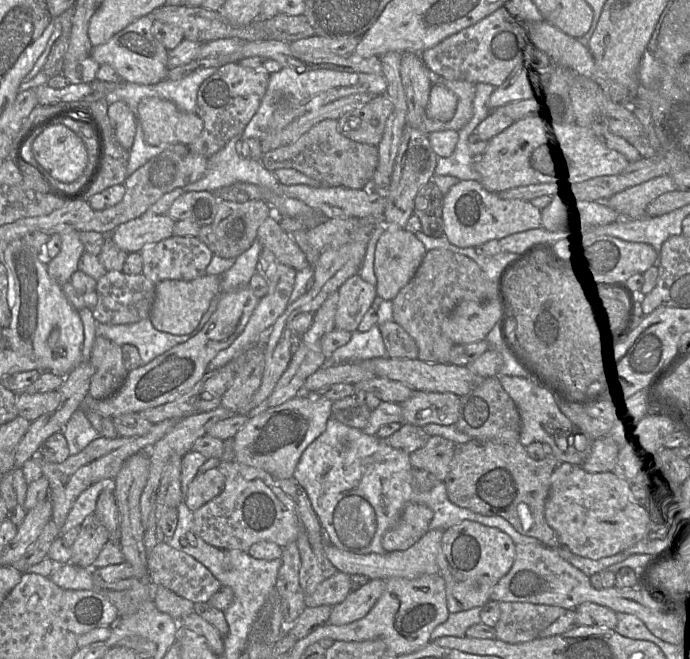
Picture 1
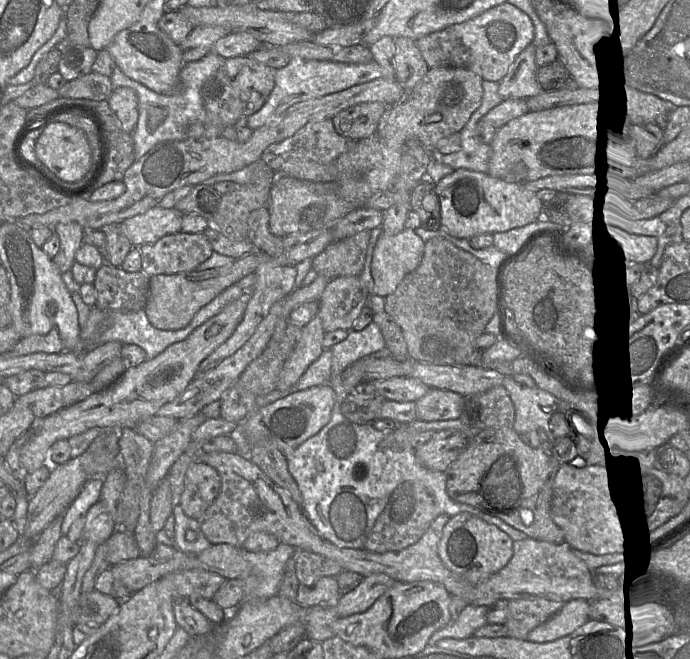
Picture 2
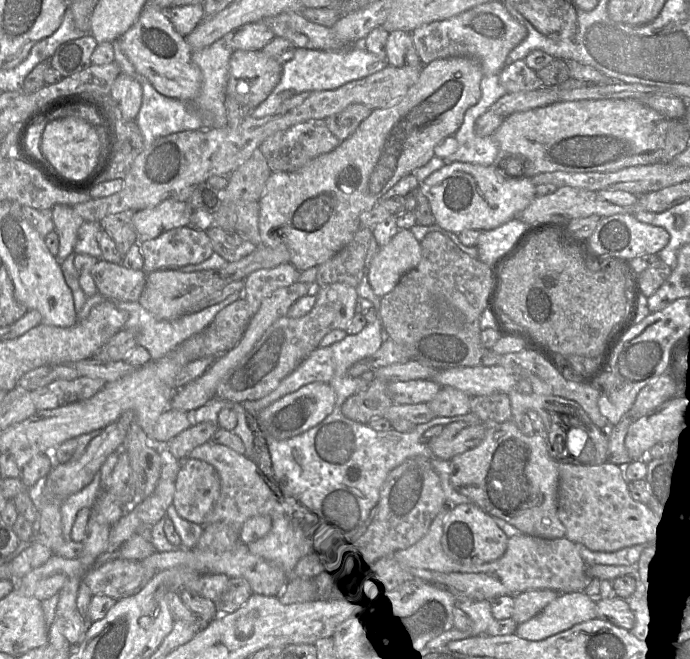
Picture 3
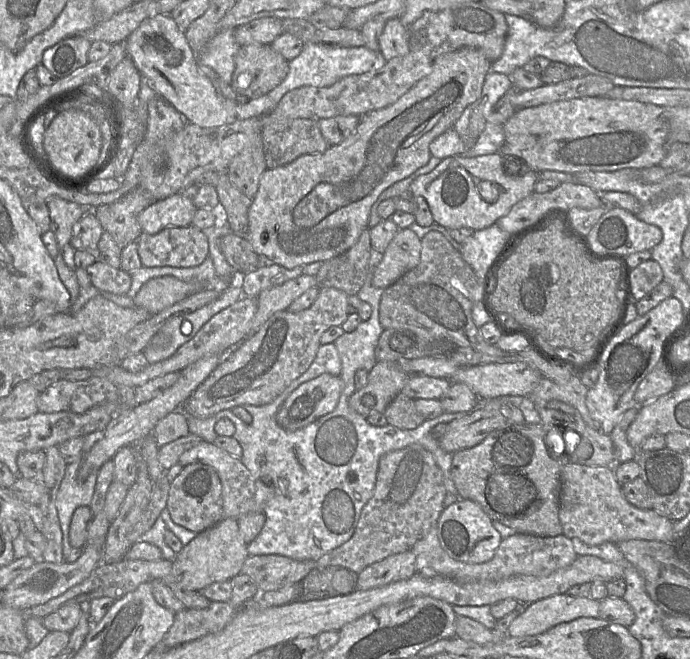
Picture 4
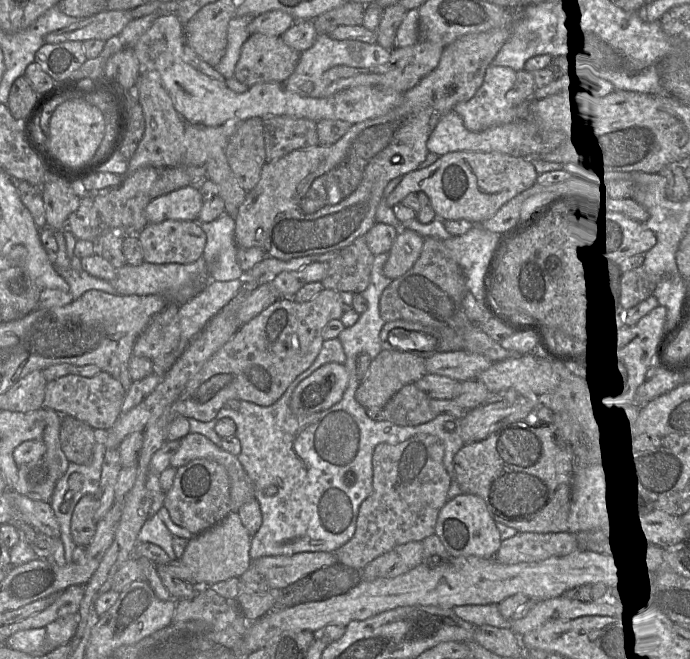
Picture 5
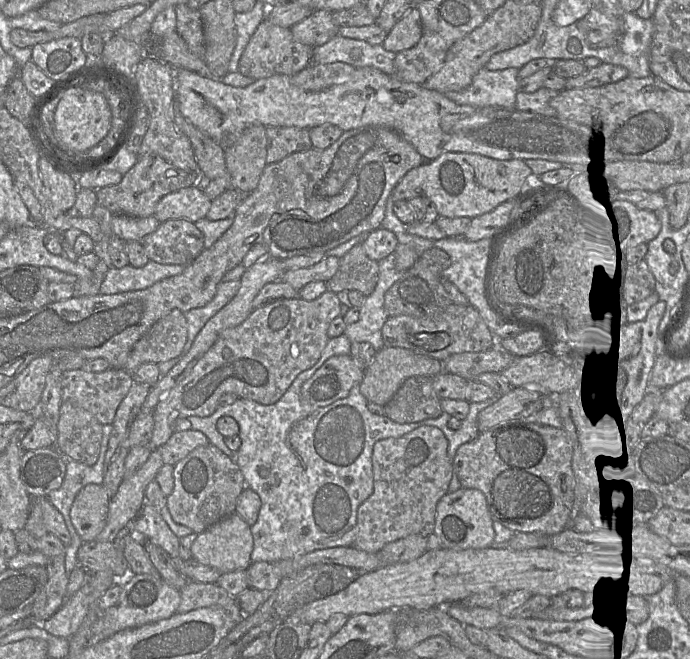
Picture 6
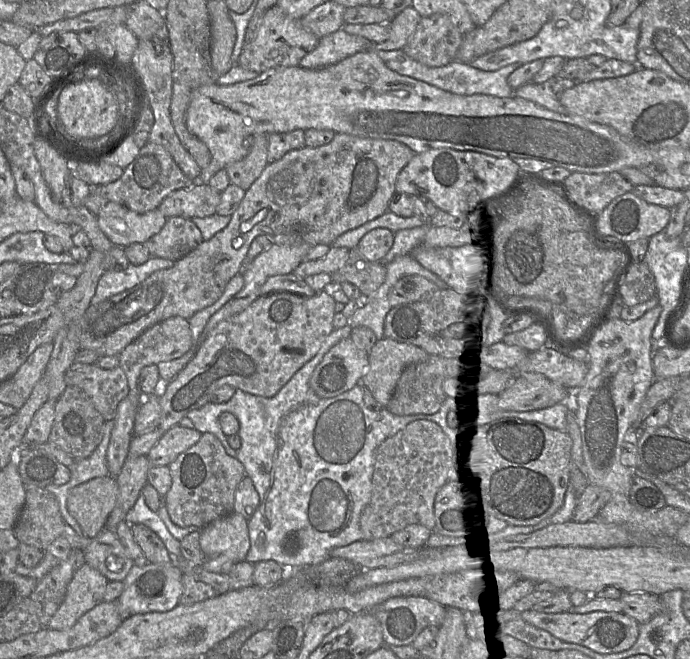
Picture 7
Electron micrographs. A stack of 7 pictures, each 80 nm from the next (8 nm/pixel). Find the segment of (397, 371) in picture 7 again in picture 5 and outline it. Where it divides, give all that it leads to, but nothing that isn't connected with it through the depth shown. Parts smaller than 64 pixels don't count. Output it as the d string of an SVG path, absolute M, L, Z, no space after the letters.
M381 350L371 360L365 377L360 380L355 392L355 399L365 410L370 408L383 409L388 400L403 386L416 382L426 374L425 358L405 351Z

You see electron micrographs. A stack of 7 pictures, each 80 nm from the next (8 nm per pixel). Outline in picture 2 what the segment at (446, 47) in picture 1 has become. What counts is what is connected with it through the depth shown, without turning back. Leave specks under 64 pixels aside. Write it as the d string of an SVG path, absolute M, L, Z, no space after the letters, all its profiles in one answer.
M506 2L470 20L422 36L415 40L415 44L429 69L467 68L482 80L499 83L533 38L534 28L530 18Z

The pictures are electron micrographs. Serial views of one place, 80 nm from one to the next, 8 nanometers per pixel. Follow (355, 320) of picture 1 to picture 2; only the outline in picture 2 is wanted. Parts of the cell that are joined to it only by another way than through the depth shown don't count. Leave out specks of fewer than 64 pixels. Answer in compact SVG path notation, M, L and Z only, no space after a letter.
M357 276L331 279L317 302L325 333L350 331L368 297L367 290Z

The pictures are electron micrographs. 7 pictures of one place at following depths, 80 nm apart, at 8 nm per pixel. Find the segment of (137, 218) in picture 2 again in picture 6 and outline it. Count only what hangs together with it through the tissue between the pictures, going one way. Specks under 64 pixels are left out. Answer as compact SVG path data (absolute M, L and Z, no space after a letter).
M193 185L163 196L156 204L153 215L160 223L170 219L185 219L194 223L206 217L211 201L203 189Z

